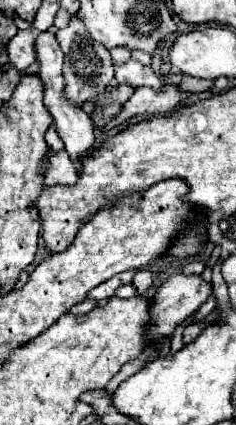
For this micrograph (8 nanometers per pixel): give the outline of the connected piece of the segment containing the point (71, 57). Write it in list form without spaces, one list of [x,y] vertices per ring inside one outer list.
[[[72,16],[70,24],[66,28],[60,28],[56,32],[56,40],[64,52],[64,78],[66,78],[66,96],[74,100],[78,106],[82,106],[84,100],[90,100],[92,96],[104,92],[104,88],[110,84],[114,78],[114,68],[112,68],[112,58],[102,44],[96,40],[90,40],[90,32],[86,32],[86,26],[82,20],[76,20]]]

